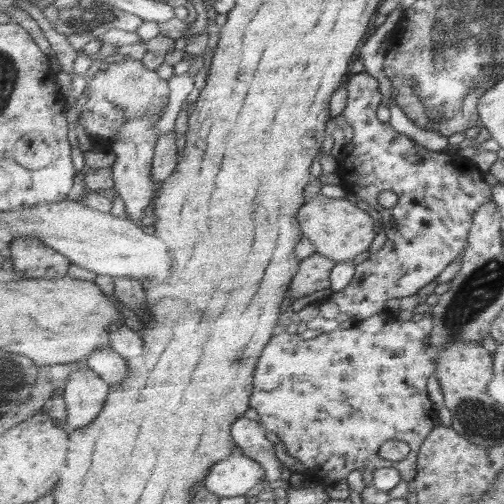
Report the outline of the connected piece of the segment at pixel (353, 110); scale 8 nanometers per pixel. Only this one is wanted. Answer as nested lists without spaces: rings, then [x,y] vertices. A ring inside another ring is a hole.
[[[368,72],[355,73],[345,82],[349,89],[349,104],[342,116],[353,129],[352,141],[345,144],[337,157],[341,186],[359,200],[368,203],[382,217],[380,224],[386,233],[384,245],[369,256],[363,263],[356,266],[353,282],[340,291],[334,291],[330,299],[340,306],[340,311],[351,317],[363,320],[386,311],[387,300],[405,298],[417,294],[424,286],[434,282],[437,276],[468,248],[469,235],[477,210],[493,200],[491,184],[483,180],[484,172],[465,158],[457,160],[451,156],[451,150],[431,152],[419,146],[415,140],[407,138],[393,130],[389,123],[380,120],[377,114],[380,93],[379,79]],[[382,190],[389,190],[397,195],[399,201],[392,208],[383,208],[377,200]]]

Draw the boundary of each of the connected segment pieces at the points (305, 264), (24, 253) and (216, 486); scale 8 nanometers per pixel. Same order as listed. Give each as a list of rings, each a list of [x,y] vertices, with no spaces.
[[[315,253],[309,258],[302,259],[300,270],[293,280],[288,294],[295,298],[309,296],[313,292],[332,288],[332,272],[338,262],[323,254]]]
[[[36,234],[16,237],[10,244],[14,270],[28,279],[63,279],[72,262],[47,246]]]
[[[231,455],[217,462],[209,471],[204,485],[223,498],[245,496],[249,490],[260,484],[266,470],[256,461],[245,455]]]

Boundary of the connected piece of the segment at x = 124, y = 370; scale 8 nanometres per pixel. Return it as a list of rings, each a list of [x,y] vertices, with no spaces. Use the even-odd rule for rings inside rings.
[[[111,347],[96,350],[85,361],[91,369],[97,371],[111,385],[123,382],[128,373],[128,362]]]

